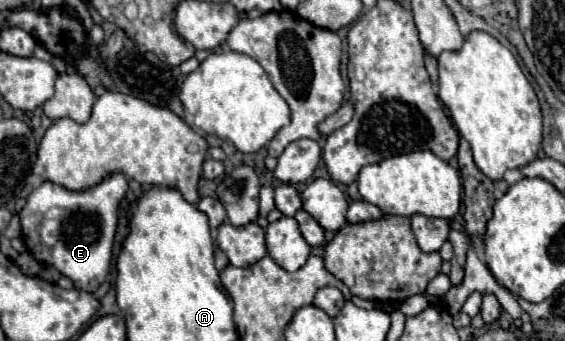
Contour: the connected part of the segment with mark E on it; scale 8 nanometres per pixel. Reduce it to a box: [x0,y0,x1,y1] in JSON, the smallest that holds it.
[20,173,128,291]

